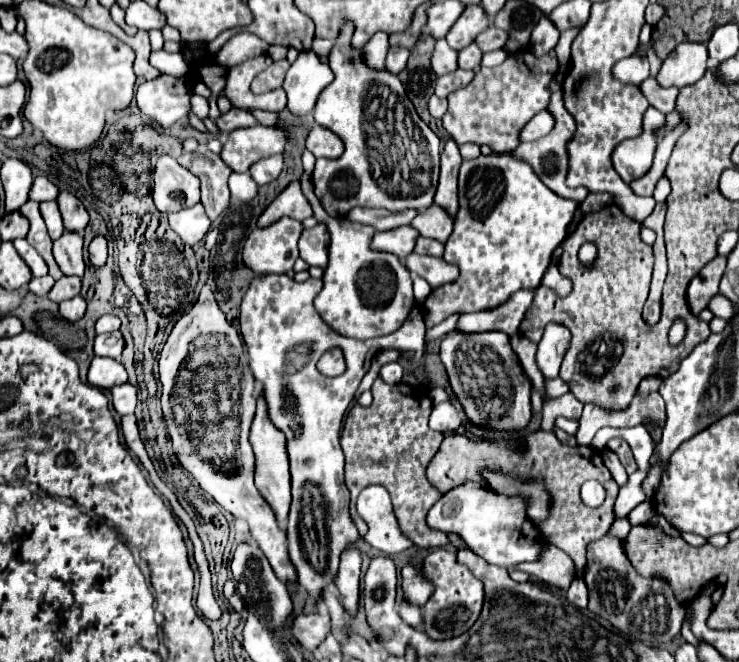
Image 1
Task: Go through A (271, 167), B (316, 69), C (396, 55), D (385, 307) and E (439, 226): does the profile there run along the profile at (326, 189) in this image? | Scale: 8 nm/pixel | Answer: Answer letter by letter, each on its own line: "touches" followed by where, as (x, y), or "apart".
A: apart
B: touches (325, 87)
C: touches (390, 72)
D: touches (321, 203)
E: touches (427, 207)

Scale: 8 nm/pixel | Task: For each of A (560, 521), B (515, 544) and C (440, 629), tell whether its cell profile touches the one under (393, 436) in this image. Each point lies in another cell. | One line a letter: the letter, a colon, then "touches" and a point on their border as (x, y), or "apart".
A: touches (427, 467)
B: touches (428, 524)
C: touches (438, 548)

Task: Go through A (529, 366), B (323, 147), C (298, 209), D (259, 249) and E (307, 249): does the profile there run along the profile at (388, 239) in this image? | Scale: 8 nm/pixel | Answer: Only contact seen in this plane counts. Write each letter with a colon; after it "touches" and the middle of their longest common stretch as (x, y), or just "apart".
A: apart
B: apart
C: apart
D: apart
E: apart

